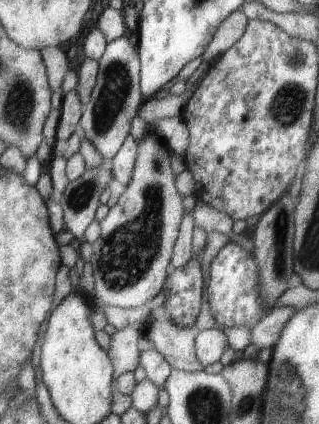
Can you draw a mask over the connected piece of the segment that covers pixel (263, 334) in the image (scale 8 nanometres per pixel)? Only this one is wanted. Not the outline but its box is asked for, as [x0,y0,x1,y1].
[250,306,296,350]

